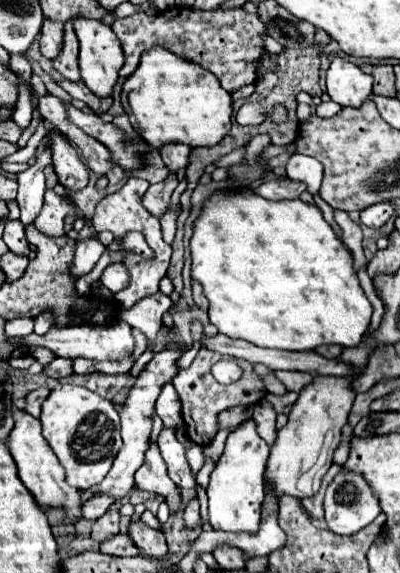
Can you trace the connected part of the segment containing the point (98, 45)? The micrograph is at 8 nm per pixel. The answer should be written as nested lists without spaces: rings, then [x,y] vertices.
[[[78,17],[72,21],[78,41],[80,41],[80,75],[82,81],[86,83],[86,87],[96,95],[96,97],[110,97],[114,91],[114,85],[118,81],[118,71],[124,65],[124,53],[120,49],[120,41],[114,35],[114,31],[106,25],[102,25],[102,21],[96,19],[84,19]]]

